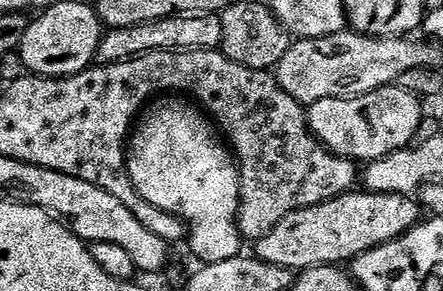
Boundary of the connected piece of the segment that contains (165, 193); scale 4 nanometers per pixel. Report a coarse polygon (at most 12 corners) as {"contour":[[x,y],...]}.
{"contour":[[184,99],[153,104],[126,156],[192,253],[241,256],[240,170]]}

